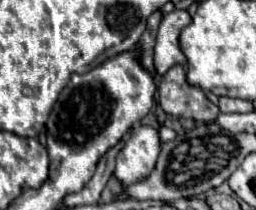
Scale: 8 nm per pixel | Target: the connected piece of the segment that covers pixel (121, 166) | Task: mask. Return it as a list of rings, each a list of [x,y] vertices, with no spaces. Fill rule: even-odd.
[[[141,123],[133,125],[125,147],[117,155],[115,177],[121,181],[121,185],[133,185],[137,181],[143,181],[155,169],[159,151],[159,133],[153,127]]]

